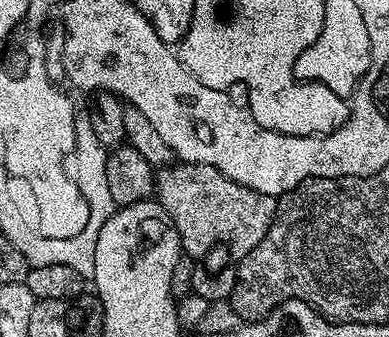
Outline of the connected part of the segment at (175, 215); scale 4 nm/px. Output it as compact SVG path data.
M181 160L157 171L156 198L174 221L178 239L182 242L182 254L195 260L202 260L213 246L218 245L227 246L234 260L242 259L256 248L256 244L260 244L260 240L264 240L278 207L273 194L261 194L244 184L236 184L236 180L224 176L224 172L215 166Z

